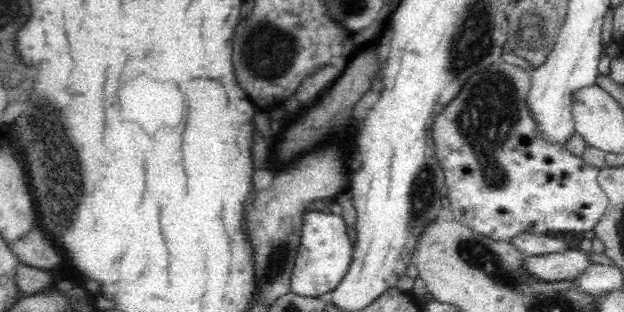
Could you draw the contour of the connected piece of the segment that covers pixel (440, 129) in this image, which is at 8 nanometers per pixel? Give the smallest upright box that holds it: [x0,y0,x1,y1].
[431,59,608,241]

